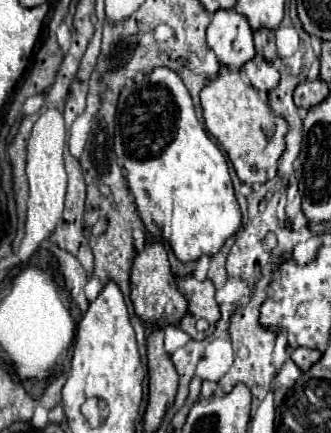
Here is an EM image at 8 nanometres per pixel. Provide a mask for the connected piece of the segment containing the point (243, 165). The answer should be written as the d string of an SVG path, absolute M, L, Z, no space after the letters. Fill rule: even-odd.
M226 70L208 82L202 92L202 112L208 132L224 146L238 178L244 184L264 184L276 176L278 158L284 152L284 138L288 124L284 118L272 114L268 102L260 100L256 88L242 80L242 72Z

